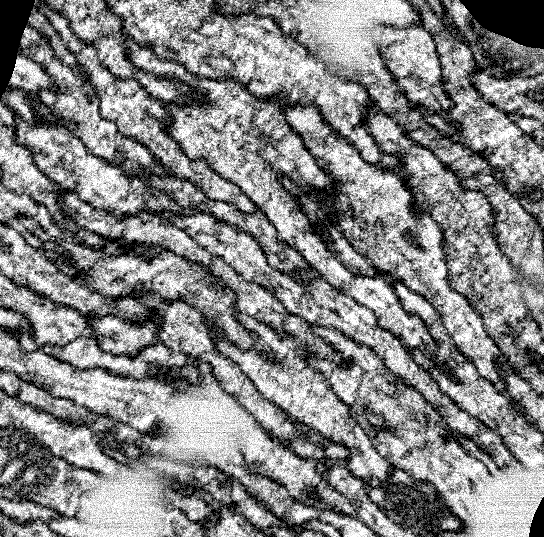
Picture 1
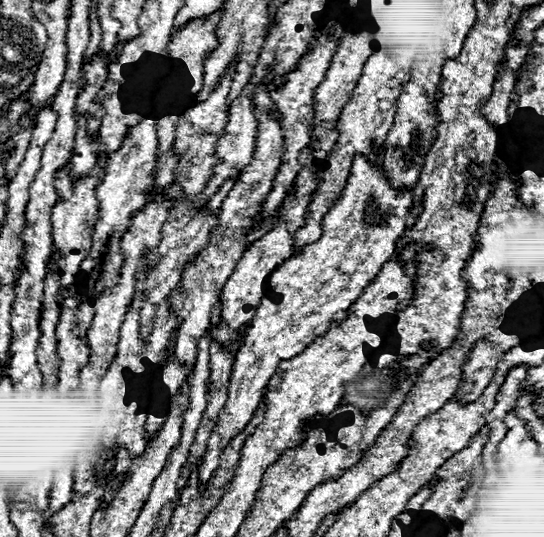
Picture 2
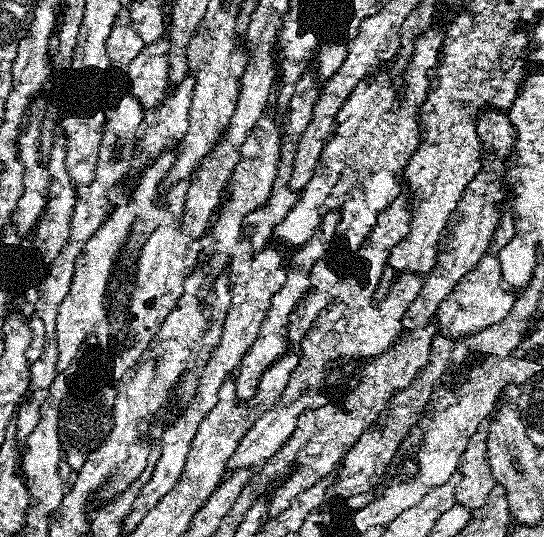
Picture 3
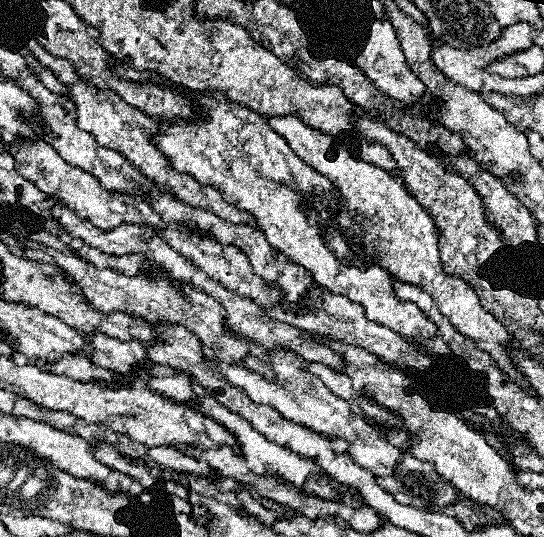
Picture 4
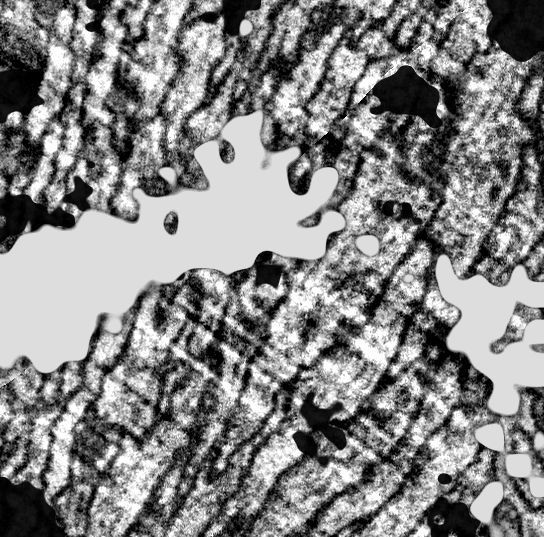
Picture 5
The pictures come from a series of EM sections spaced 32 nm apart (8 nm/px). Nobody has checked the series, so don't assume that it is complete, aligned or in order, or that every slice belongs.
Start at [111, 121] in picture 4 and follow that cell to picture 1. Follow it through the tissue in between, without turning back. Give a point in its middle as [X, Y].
[126, 102]

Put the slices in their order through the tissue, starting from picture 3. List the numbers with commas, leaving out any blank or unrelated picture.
3, 1, 4, 5, 2

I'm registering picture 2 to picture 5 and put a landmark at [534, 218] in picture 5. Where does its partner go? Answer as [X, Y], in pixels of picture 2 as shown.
[514, 217]

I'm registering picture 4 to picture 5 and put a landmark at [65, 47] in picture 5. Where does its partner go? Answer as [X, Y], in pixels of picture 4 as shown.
[13, 422]

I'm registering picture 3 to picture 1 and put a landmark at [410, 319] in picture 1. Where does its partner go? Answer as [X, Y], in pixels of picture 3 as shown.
[258, 380]

